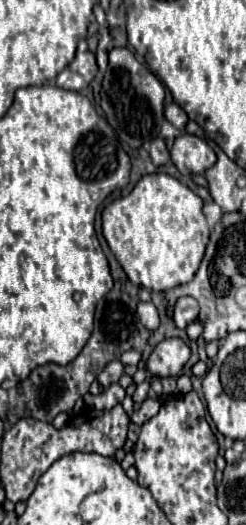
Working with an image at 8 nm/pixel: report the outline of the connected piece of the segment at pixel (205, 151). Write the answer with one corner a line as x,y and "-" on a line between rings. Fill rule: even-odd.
183,133
171,147
171,159
181,175
205,173
215,163
215,151
197,135

